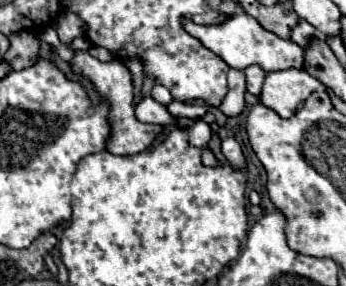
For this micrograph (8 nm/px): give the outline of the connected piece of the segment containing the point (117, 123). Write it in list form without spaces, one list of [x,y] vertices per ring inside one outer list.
[[[71,50],[73,58],[71,58],[71,70],[83,78],[87,78],[93,88],[103,96],[103,102],[109,104],[109,114],[107,120],[111,122],[111,138],[107,138],[107,150],[111,154],[121,154],[121,156],[129,156],[129,154],[137,154],[147,150],[153,140],[157,138],[157,134],[161,132],[161,126],[157,124],[143,124],[135,118],[133,112],[133,84],[131,84],[131,72],[119,62],[119,60],[111,60],[111,62],[99,62],[97,58],[93,58],[89,52],[83,50]]]

